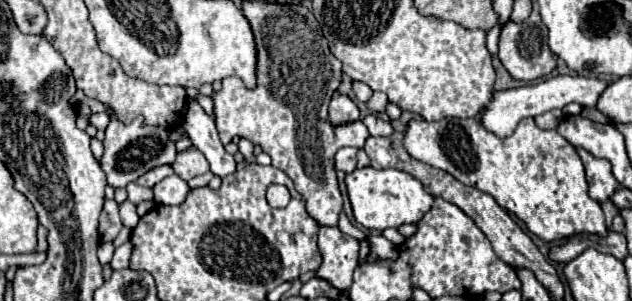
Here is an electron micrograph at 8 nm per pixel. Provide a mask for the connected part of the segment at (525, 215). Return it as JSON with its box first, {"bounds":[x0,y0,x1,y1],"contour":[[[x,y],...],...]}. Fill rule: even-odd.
{"bounds":[404,110,606,242],"contour":[[[484,110],[466,120],[440,122],[412,118],[406,124],[404,148],[412,158],[490,194],[504,210],[524,220],[526,226],[546,242],[570,238],[576,232],[606,236],[604,212],[588,194],[582,160],[570,142],[556,130],[538,128],[534,118],[524,118],[512,136],[500,138],[482,126],[482,114]]]}

